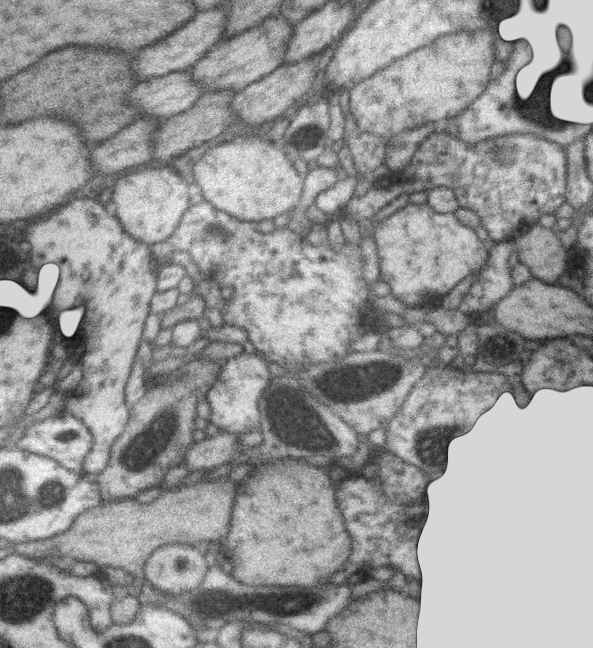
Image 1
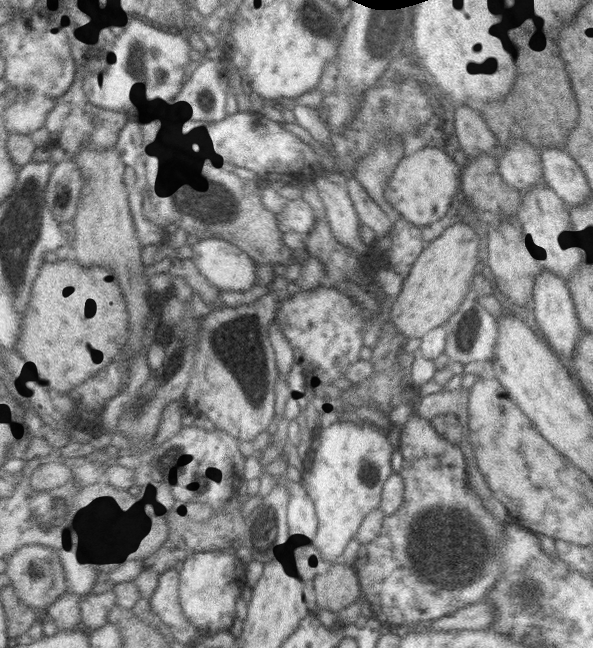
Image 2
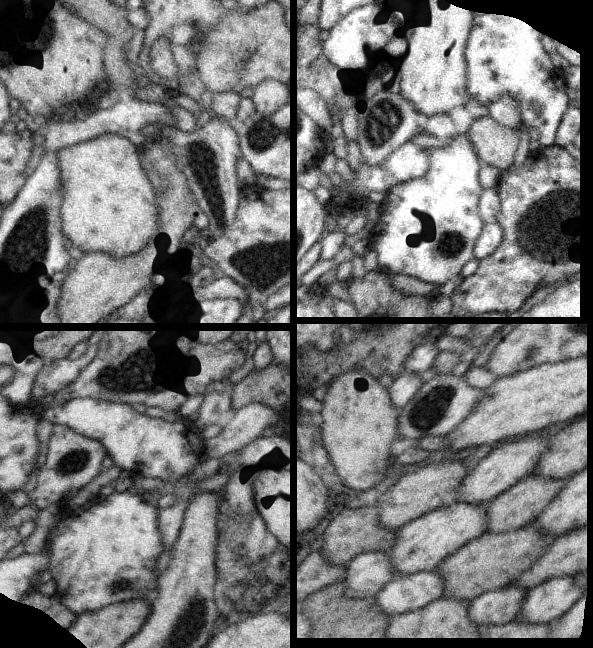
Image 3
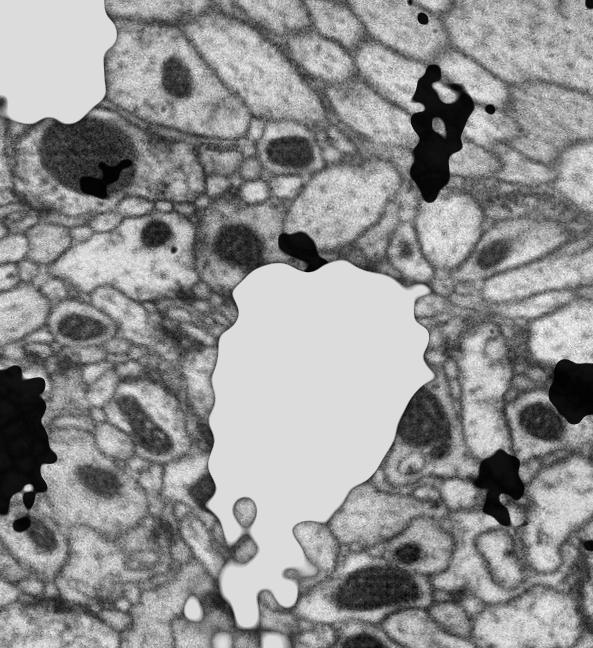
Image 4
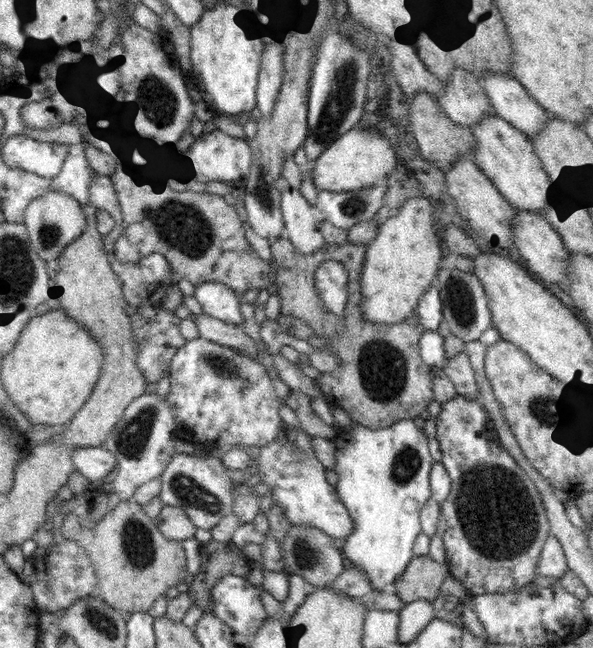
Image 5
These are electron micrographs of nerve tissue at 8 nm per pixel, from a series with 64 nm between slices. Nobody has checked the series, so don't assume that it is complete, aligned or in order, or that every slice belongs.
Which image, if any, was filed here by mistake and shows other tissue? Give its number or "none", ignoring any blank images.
none

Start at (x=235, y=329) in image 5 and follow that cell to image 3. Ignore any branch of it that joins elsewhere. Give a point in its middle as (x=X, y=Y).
(x=224, y=286)

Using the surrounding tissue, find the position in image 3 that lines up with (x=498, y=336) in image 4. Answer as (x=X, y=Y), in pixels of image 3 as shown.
(x=165, y=473)

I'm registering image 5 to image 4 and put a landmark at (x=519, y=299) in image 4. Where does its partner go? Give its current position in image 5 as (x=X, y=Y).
(x=276, y=109)

